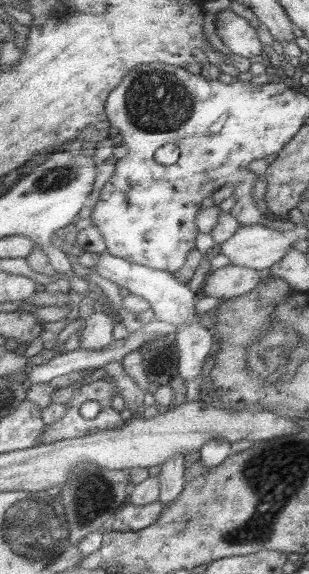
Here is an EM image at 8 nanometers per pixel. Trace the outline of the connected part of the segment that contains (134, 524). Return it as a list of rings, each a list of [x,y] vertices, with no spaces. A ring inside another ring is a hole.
[[[159,499],[145,505],[135,505],[126,502],[114,513],[112,528],[117,531],[139,531],[149,527],[164,510],[164,504]]]

